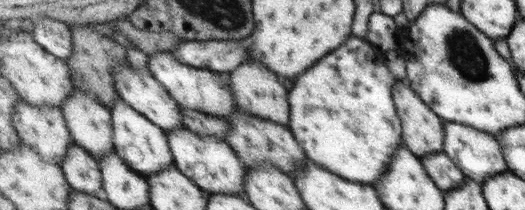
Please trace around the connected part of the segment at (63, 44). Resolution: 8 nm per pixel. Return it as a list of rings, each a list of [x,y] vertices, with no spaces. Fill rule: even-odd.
[[[41,16],[34,21],[34,39],[56,58],[67,60],[73,55],[73,31],[64,21]]]

